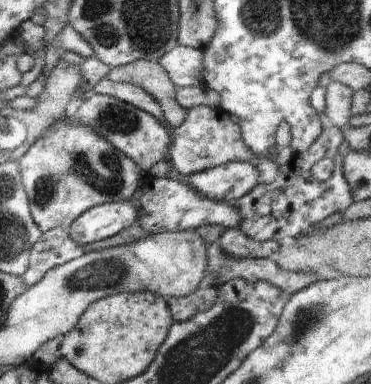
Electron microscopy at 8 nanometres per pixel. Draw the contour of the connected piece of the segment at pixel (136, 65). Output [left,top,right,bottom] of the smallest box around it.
[106,61,187,129]

